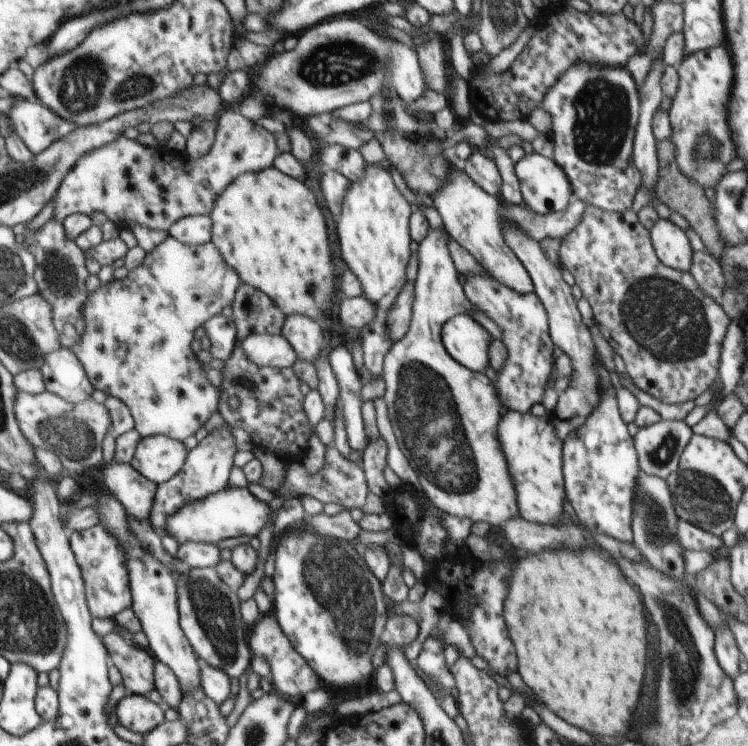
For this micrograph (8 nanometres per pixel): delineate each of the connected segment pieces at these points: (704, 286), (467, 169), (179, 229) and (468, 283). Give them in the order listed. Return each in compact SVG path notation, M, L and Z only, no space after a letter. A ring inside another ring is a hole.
M707 251L694 252L690 274L704 294L718 302L725 295L725 280L720 264Z
M475 148L470 157L454 162L453 166L462 170L483 192L500 197L502 178L495 159L482 156Z
M190 215L178 220L170 228L169 236L187 246L211 243L212 220L210 215Z
M468 274L462 277L463 290L467 300L470 300L472 306L476 306L480 312L483 312L502 330L502 339L500 340L507 349L508 357L501 370L497 372L497 380L494 382L496 392L500 394L500 400L506 404L501 406L503 410L509 409L523 414L529 414L530 408L534 404L540 404L544 398L546 384L552 374L552 368L555 368L554 360L554 342L548 334L548 316L536 294L518 294L504 286L500 282L489 276L489 274Z

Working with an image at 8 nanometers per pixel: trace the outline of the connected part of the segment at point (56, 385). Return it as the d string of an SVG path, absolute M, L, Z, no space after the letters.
M52 350L40 368L44 388L62 396L64 400L79 404L92 399L94 388L86 377L80 360L68 350Z

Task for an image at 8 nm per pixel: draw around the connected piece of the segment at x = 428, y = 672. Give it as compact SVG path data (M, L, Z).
M428 636L416 651L416 666L422 672L421 676L427 676L433 682L436 679L438 685L447 691L455 686L454 678L446 665L445 647L440 636Z

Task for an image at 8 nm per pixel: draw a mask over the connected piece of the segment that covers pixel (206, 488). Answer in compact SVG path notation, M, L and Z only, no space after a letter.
M228 426L216 428L204 440L198 442L196 448L186 454L182 470L167 482L158 484L154 502L152 502L152 514L148 518L150 526L162 535L164 524L168 522L172 514L182 510L186 504L194 504L196 500L204 500L208 496L215 495L216 492L223 491L228 485L230 471L234 466L234 456L237 452L234 436Z

